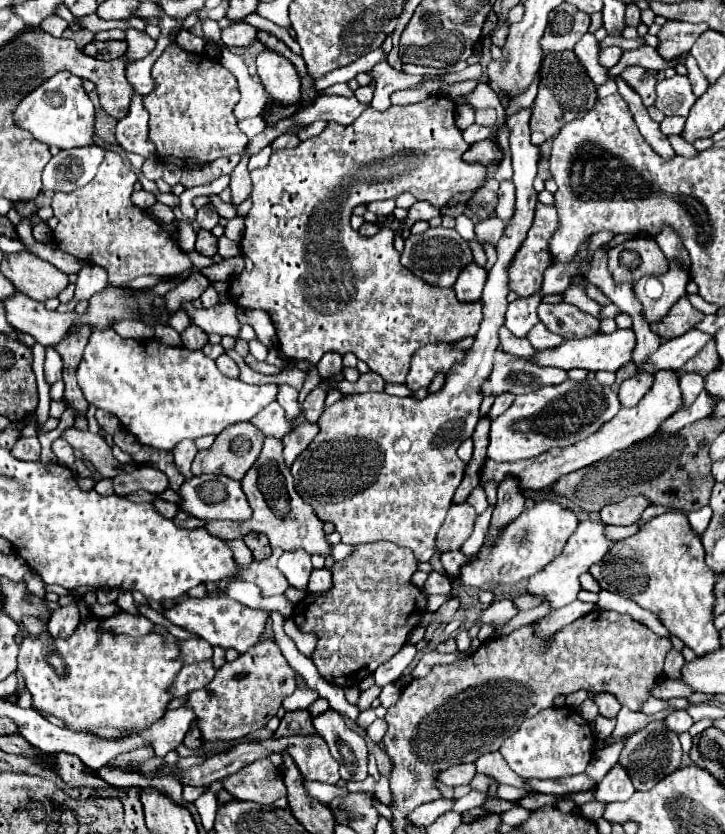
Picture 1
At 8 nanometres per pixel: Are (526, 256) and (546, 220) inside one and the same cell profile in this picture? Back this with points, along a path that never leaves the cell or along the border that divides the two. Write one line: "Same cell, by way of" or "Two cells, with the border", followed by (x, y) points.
Same cell, by way of (531, 236)

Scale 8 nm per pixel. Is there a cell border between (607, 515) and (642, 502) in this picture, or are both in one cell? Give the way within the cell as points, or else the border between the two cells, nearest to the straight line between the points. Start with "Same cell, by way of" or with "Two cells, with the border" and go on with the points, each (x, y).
Same cell, by way of (608, 520)

